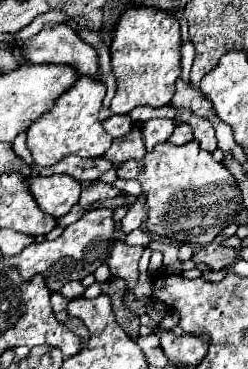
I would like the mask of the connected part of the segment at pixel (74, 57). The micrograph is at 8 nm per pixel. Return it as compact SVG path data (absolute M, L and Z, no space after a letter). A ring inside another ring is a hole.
M66 23L44 25L44 29L26 39L26 43L20 45L20 49L26 61L30 63L72 65L80 71L80 75L90 75L94 79L100 79L96 49L84 43L76 35L76 31Z

